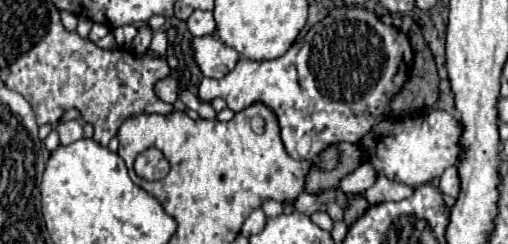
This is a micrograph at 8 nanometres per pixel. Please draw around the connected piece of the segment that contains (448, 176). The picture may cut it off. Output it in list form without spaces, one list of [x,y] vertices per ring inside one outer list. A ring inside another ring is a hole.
[[[450,166],[448,170],[444,170],[444,174],[440,176],[440,192],[446,196],[456,198],[460,190],[460,180],[458,180],[458,170],[456,166]]]

